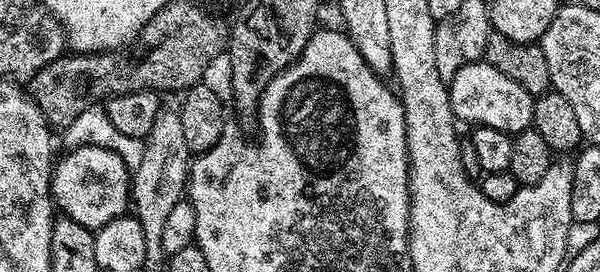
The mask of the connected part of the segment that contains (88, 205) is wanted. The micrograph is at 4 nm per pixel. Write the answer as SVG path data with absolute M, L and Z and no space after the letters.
M78 145L67 150L64 158L55 162L52 170L52 200L55 208L63 216L74 219L74 223L82 223L82 227L97 231L106 227L111 220L125 216L130 209L132 196L132 179L126 163L117 153L104 147Z

